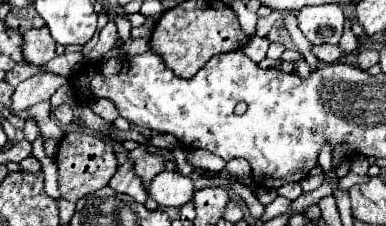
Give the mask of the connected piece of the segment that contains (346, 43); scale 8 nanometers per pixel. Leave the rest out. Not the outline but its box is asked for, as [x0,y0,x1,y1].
[338,19,358,53]

